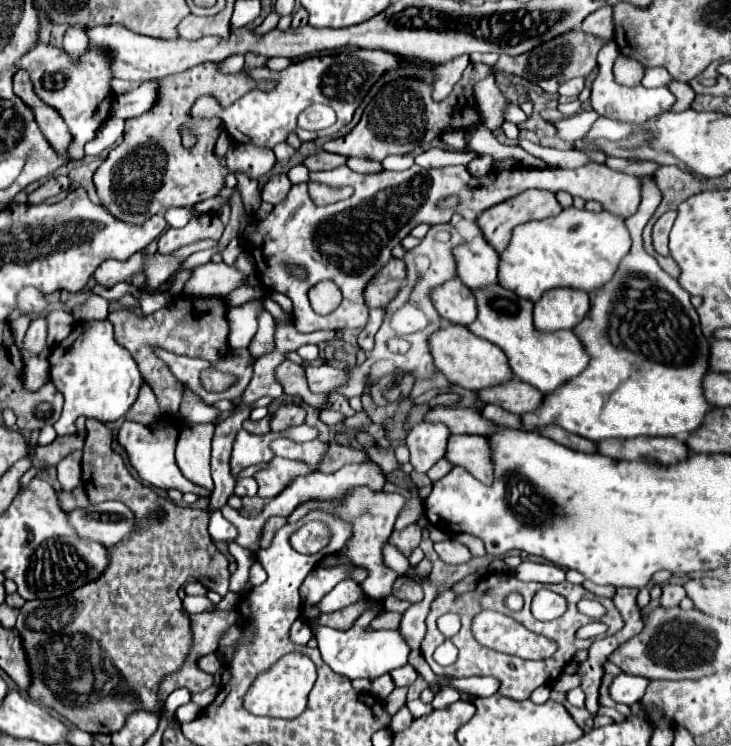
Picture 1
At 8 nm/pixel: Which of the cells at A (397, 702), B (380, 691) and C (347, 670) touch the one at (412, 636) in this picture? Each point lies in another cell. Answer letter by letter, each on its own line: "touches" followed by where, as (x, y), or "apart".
A: apart
B: apart
C: touches (404, 639)

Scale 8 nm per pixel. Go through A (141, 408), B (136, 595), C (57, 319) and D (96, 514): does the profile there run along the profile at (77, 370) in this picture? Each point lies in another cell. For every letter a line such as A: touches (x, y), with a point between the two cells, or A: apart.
A: touches (135, 400)
B: touches (96, 419)
C: touches (66, 337)
D: apart

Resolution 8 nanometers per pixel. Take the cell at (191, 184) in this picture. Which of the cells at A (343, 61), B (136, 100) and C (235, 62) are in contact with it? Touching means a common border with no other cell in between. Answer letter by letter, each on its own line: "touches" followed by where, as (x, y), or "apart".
A: touches (219, 103)
B: touches (155, 98)
C: touches (227, 72)

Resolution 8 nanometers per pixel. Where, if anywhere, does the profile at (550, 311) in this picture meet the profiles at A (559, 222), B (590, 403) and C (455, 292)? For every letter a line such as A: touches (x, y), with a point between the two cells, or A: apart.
A: touches (561, 287)
B: touches (587, 313)
C: apart

